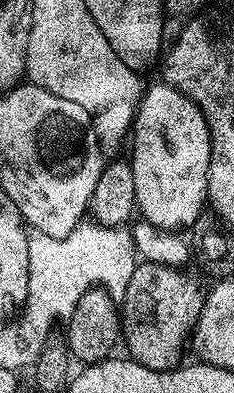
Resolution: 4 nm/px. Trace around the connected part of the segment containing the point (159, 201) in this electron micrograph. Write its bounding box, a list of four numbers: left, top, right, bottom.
[131,80,211,232]

